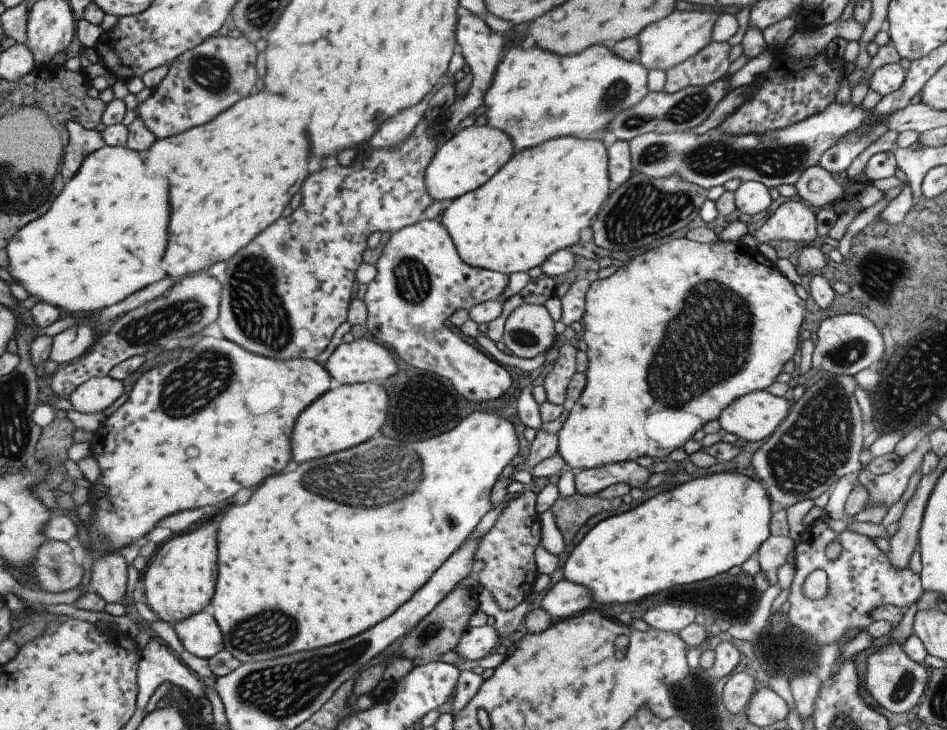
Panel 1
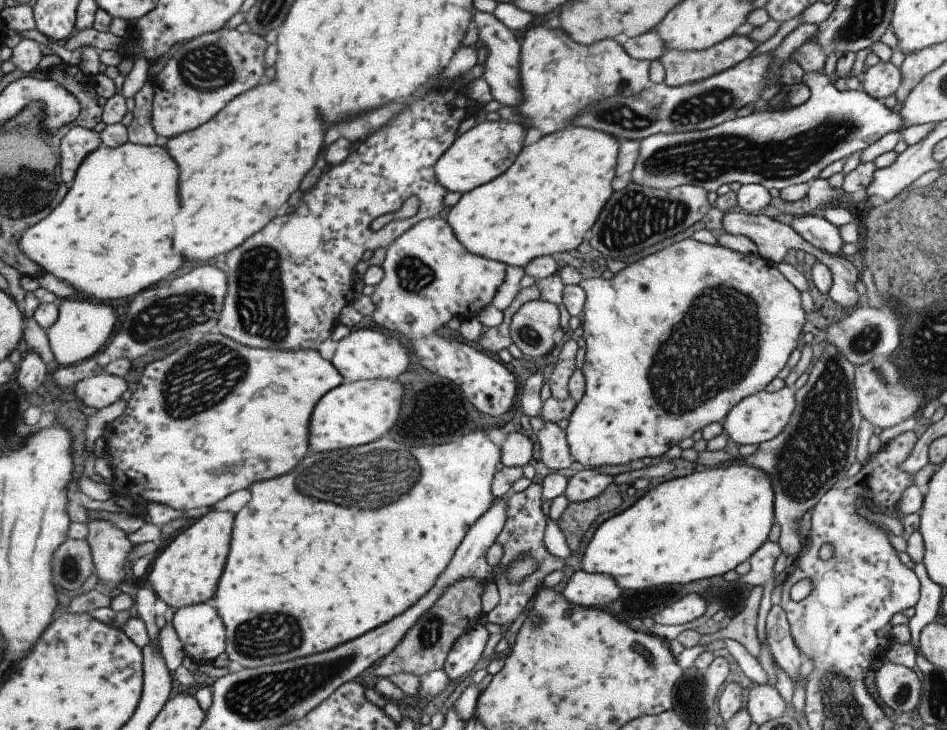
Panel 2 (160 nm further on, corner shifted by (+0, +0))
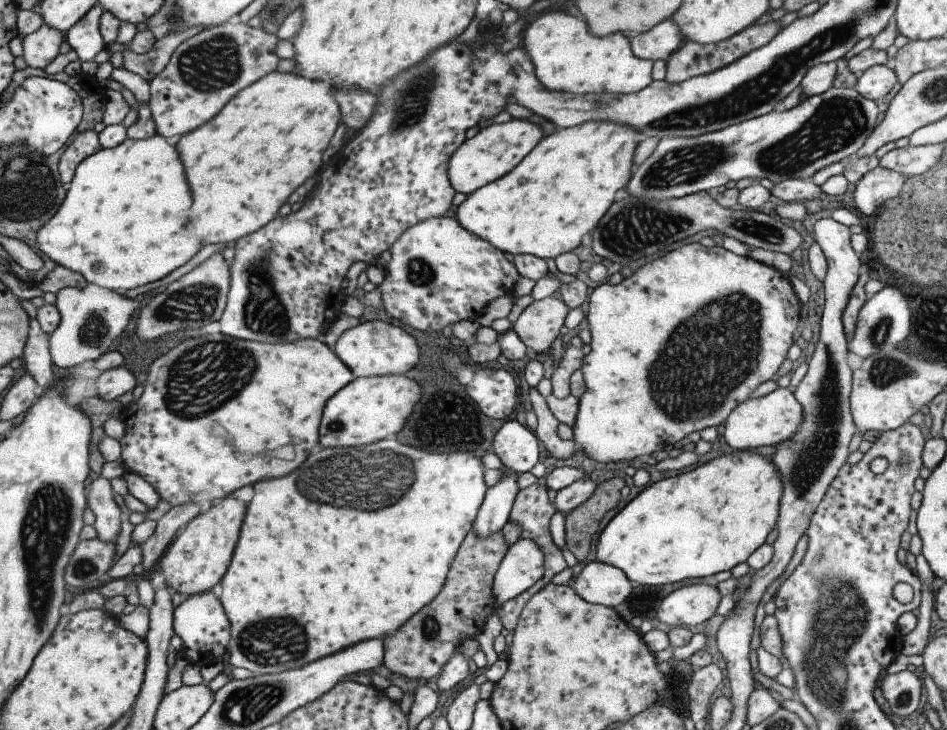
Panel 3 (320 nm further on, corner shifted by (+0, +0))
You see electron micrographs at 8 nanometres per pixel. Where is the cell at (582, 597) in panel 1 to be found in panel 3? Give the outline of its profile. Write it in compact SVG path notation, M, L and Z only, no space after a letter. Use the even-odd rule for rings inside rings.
M597 560L586 564L571 586L579 598L612 609L629 596L633 587L617 567Z

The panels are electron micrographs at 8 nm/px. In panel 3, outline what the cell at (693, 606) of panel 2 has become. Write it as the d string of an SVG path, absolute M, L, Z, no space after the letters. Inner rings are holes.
M691 584L667 594L656 610L656 618L669 626L697 626L715 614L719 601L716 586Z

